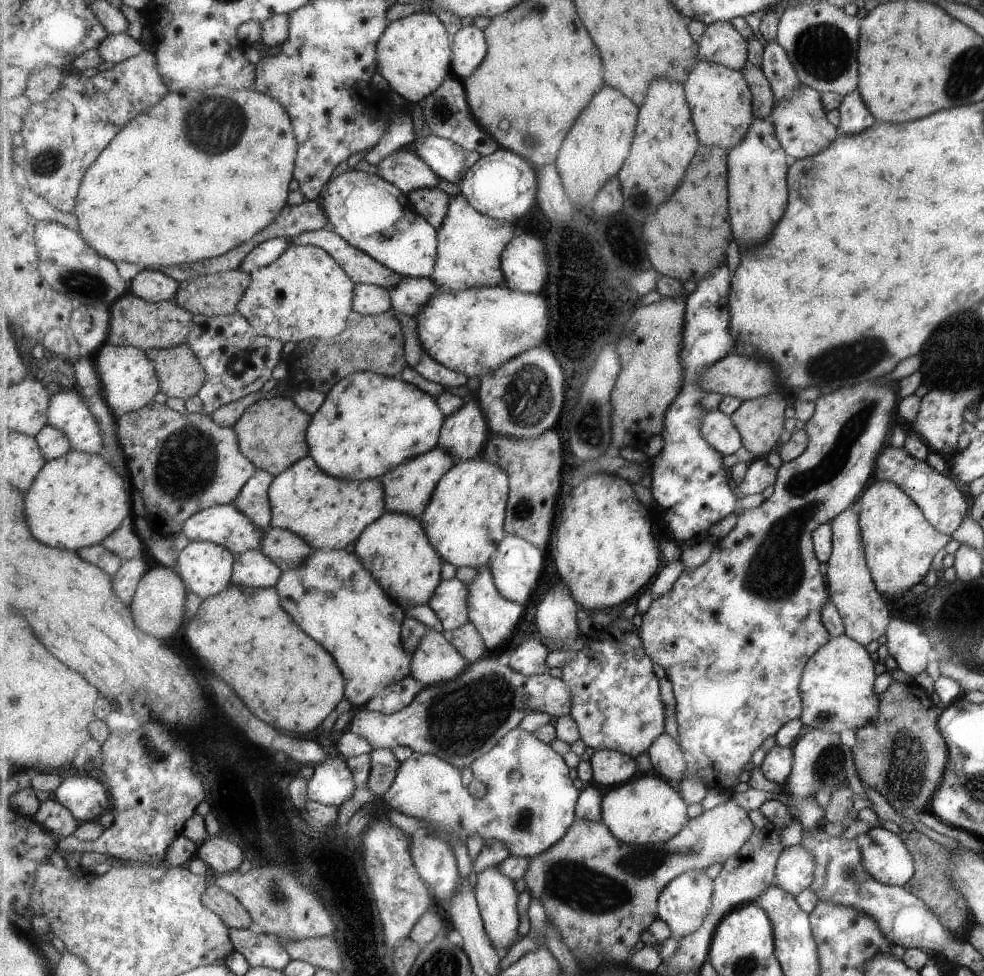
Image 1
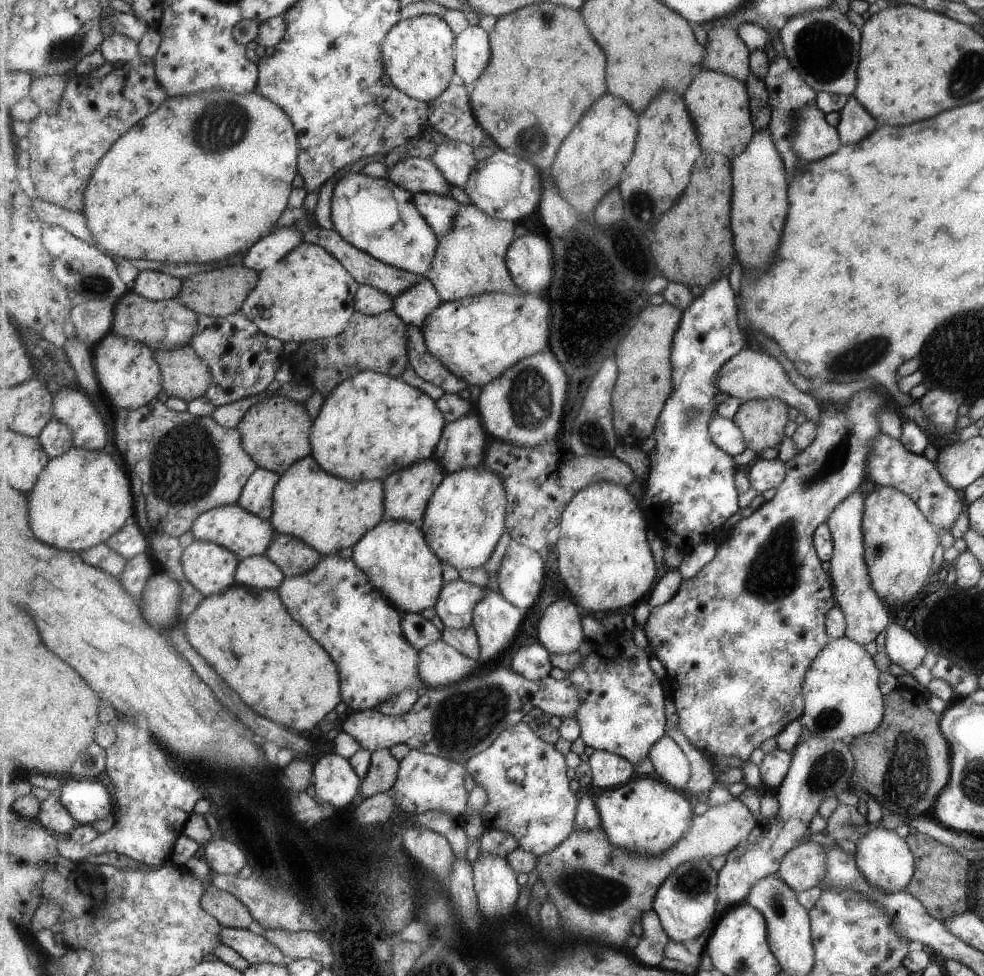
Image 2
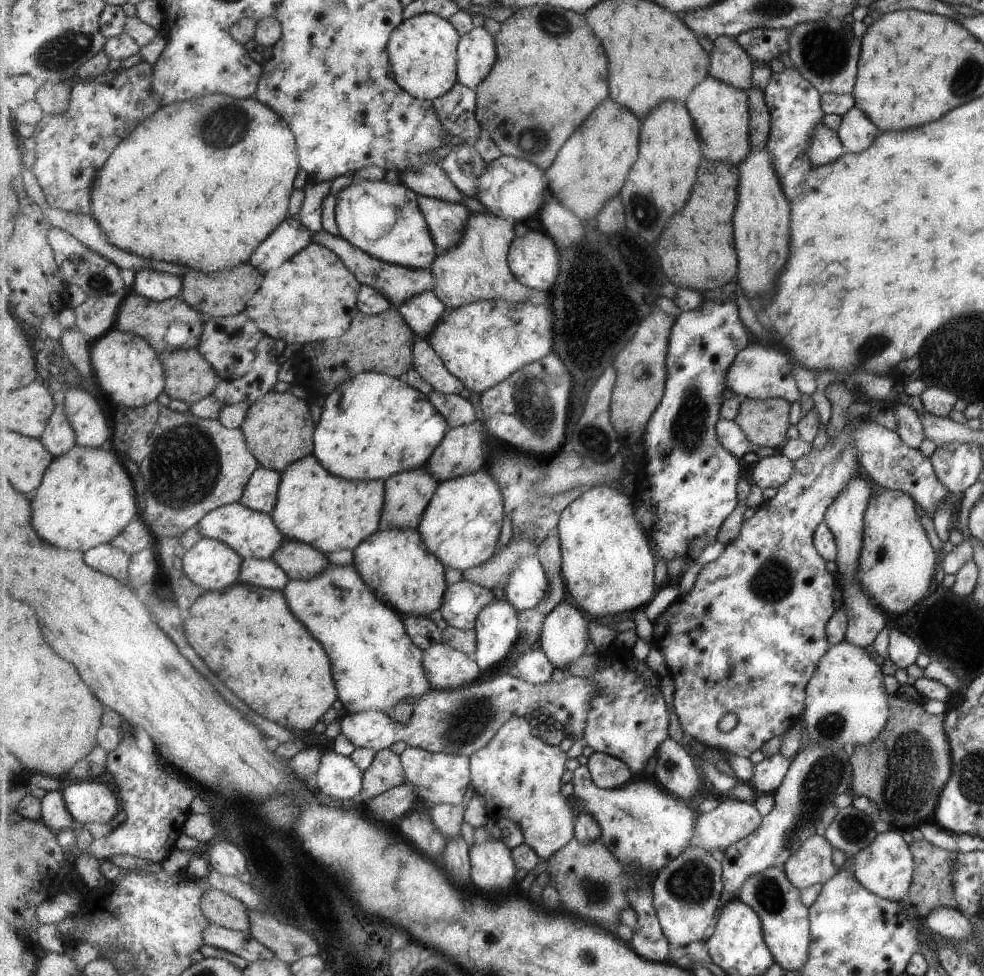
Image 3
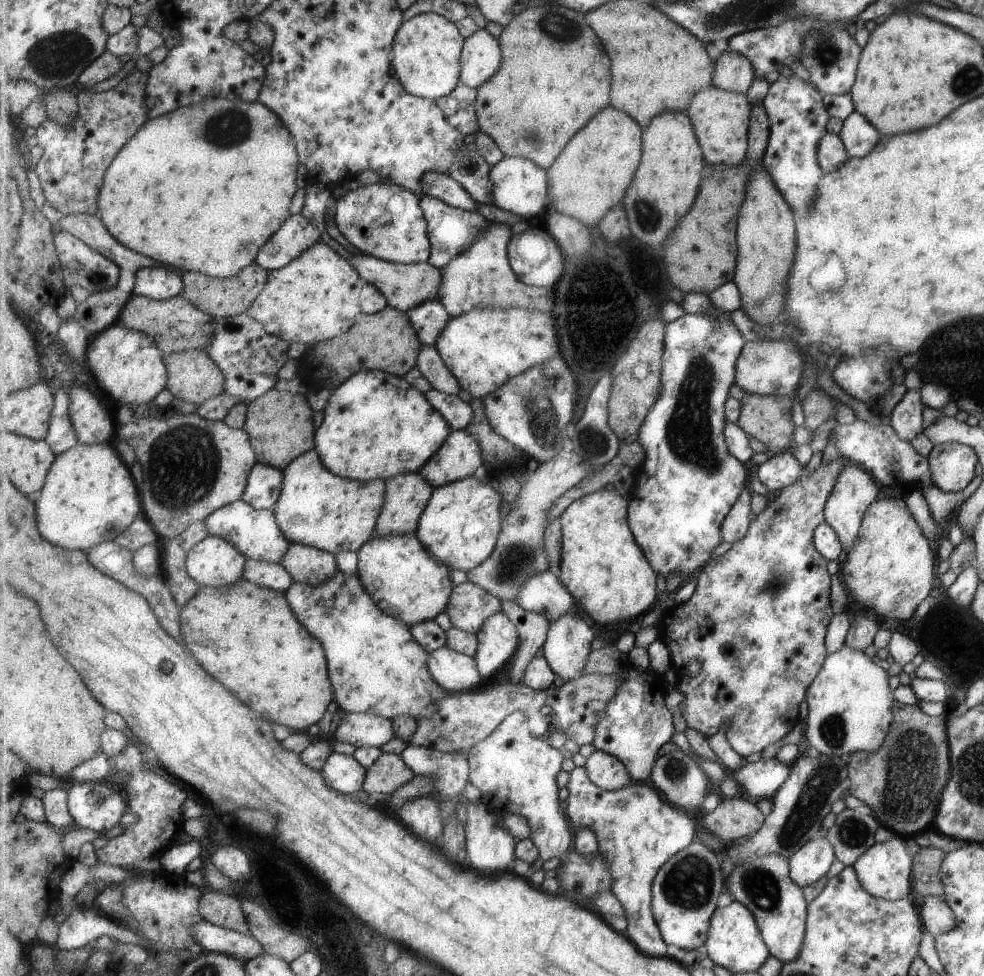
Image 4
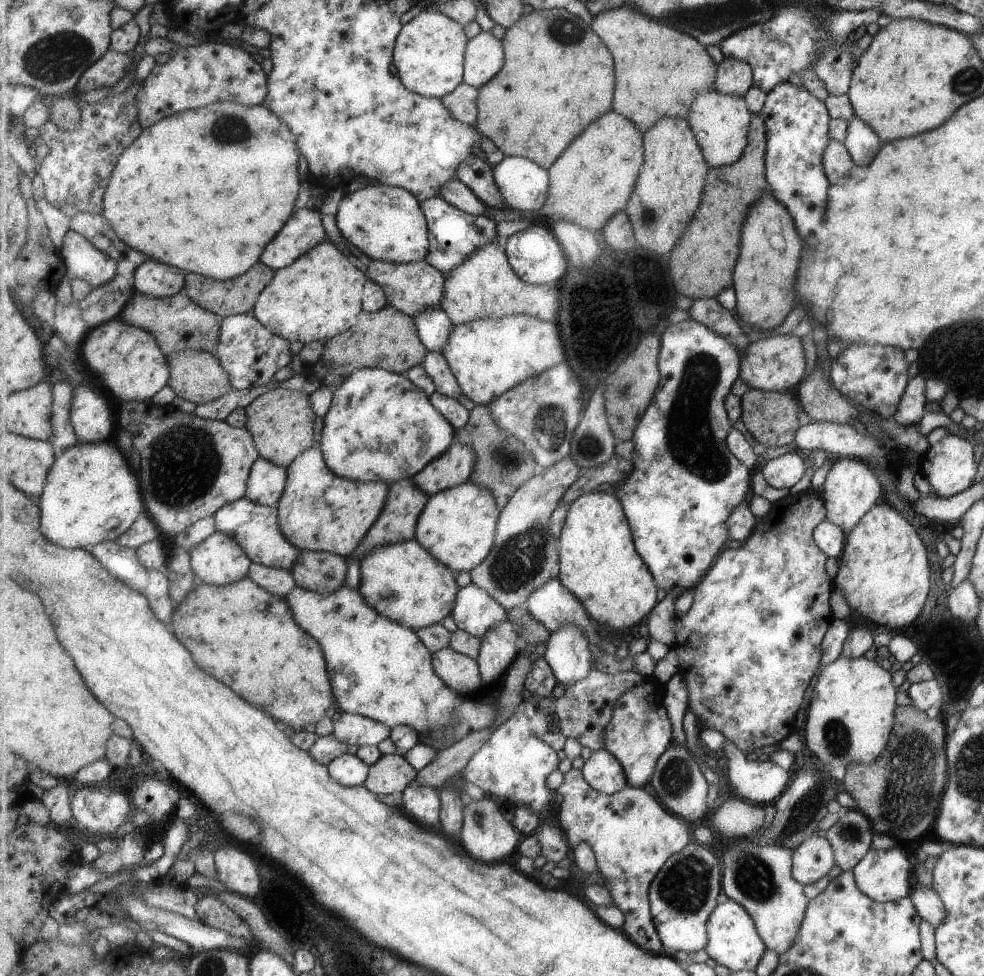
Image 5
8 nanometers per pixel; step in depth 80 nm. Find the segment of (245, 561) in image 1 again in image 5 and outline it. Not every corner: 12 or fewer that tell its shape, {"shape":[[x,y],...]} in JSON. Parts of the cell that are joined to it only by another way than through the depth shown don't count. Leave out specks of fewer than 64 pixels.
{"shape":[[252,563],[259,586],[287,597],[298,586],[289,570]]}

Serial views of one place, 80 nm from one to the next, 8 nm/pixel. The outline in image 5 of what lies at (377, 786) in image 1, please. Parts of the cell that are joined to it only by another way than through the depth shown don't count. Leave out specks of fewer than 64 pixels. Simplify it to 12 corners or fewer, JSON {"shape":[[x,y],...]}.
{"shape":[[384,755],[370,767],[365,788],[404,792],[418,772],[405,757]]}

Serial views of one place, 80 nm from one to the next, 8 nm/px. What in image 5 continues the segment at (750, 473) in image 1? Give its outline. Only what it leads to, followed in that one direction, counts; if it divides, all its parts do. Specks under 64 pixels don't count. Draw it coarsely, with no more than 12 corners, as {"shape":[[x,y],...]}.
{"shape":[[793,451],[767,461],[761,475],[775,489],[801,482],[803,458]]}

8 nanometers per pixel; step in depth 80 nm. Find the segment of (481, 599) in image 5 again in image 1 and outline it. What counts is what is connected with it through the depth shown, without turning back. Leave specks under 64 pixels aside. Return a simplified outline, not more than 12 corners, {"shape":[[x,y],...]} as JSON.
{"shape":[[443,578],[429,604],[444,624],[458,629],[470,620],[470,588]]}

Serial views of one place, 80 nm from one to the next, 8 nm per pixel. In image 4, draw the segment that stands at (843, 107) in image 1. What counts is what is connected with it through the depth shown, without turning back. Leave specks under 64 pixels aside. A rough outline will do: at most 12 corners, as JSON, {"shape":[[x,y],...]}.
{"shape":[[859,112],[842,121],[838,137],[848,157],[861,158],[879,132]]}

